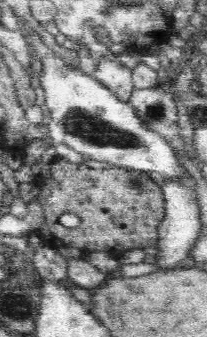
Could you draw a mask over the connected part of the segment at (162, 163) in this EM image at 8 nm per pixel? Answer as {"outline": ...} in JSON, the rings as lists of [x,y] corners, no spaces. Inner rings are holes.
{"outline":[[[22,29],[23,36],[28,43],[28,49],[33,63],[37,67],[40,87],[44,90],[45,104],[50,110],[51,121],[47,126],[50,141],[53,145],[65,143],[72,149],[81,153],[90,164],[120,166],[130,170],[150,173],[160,173],[164,179],[180,179],[184,173],[184,166],[180,164],[174,148],[168,140],[160,134],[150,131],[146,124],[139,118],[135,107],[129,102],[120,101],[118,96],[104,87],[96,78],[92,78],[80,71],[73,62],[63,61],[53,53],[37,34],[28,29]]]}

